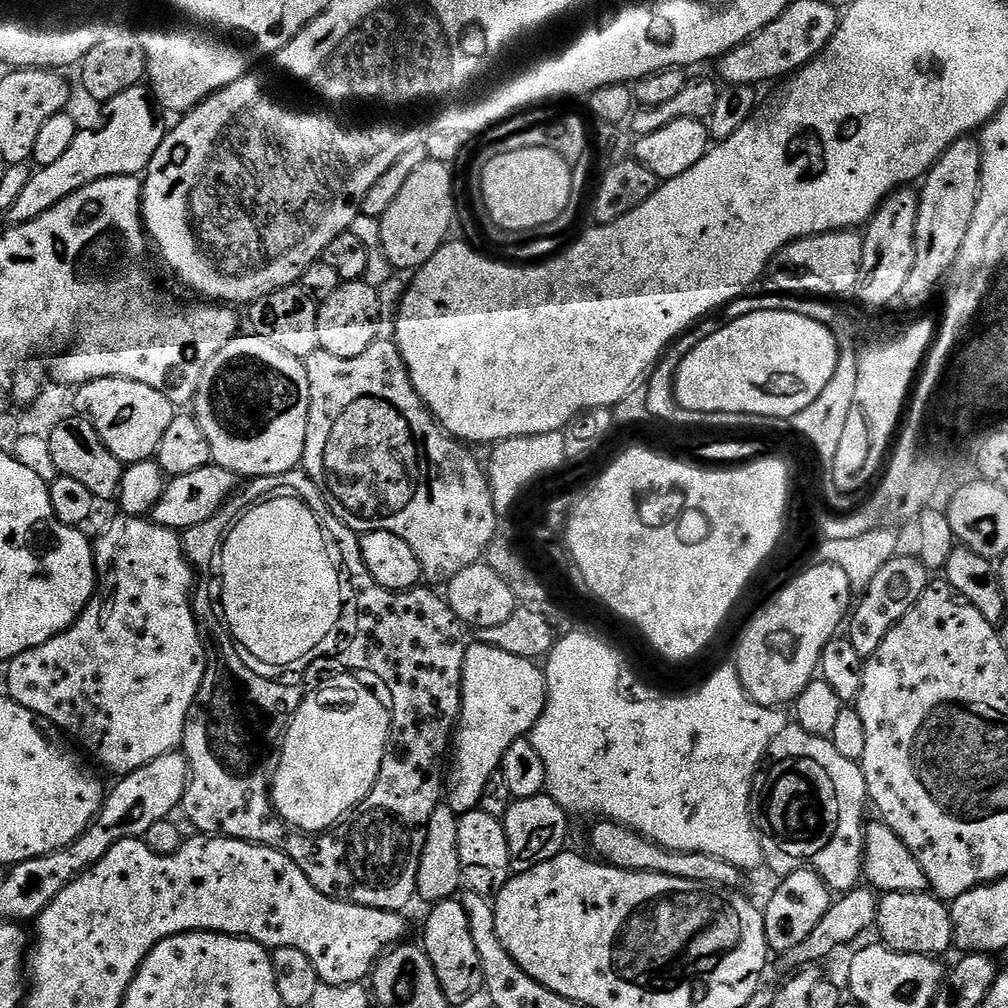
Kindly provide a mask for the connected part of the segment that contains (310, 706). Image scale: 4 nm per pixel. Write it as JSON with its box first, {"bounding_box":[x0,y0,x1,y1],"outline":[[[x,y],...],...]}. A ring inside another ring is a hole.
{"bounding_box":[270,674,388,834],"outline":[[[352,674],[341,675],[340,684],[334,691],[313,692],[304,698],[294,714],[294,720],[286,727],[290,740],[292,736],[292,752],[296,756],[304,756],[304,765],[299,776],[294,769],[288,768],[284,760],[278,761],[276,768],[274,764],[270,791],[276,815],[293,829],[309,834],[323,834],[335,829],[370,794],[372,776],[376,776],[376,764],[380,764],[380,752],[384,752],[384,728],[388,728],[384,708],[380,708],[380,704],[376,704],[364,688],[352,686]]]}

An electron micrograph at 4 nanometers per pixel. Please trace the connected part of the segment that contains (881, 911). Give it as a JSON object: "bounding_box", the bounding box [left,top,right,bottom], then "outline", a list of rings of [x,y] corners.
{"bounding_box":[875,892,953,957],"outline":[[[885,892],[879,897],[876,907],[875,931],[880,931],[879,939],[884,947],[893,952],[905,952],[911,956],[943,957],[943,952],[953,947],[953,927],[949,905],[935,894],[919,892],[918,894],[898,894],[897,892]]]}

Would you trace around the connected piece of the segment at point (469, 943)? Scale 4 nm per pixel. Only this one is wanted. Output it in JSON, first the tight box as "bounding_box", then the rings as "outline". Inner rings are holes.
{"bounding_box":[422,898,484,1006],"outline":[[[456,898],[431,905],[429,912],[432,913],[424,924],[422,947],[434,966],[434,974],[438,974],[442,994],[446,994],[453,1006],[460,1006],[476,995],[481,995],[484,987],[478,946],[474,946],[474,938],[470,935],[470,918]]]}

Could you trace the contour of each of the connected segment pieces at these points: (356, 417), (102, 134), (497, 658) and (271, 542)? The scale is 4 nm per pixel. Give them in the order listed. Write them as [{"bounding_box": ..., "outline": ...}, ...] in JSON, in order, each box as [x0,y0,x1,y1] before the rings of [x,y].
[{"bounding_box":[302,338,498,586],"outline":[[[377,338],[358,358],[334,358],[334,354],[317,350],[303,361],[310,378],[310,414],[302,468],[320,487],[319,495],[336,517],[357,534],[374,530],[398,534],[414,550],[423,579],[440,584],[436,586],[447,585],[466,566],[477,563],[498,535],[488,473],[485,465],[474,460],[471,447],[449,436],[432,417],[410,382],[395,343]]]},{"bounding_box":[6,86,166,225],"outline":[[[144,86],[131,88],[118,94],[118,98],[107,101],[103,108],[104,121],[97,128],[81,127],[62,158],[56,159],[51,166],[33,171],[30,182],[26,182],[22,189],[22,195],[6,213],[9,225],[25,224],[46,214],[46,210],[58,206],[58,202],[82,190],[87,184],[115,176],[140,176],[147,169],[166,135],[151,91]]]},{"bounding_box":[446,642,548,814],"outline":[[[479,642],[468,644],[461,682],[460,718],[446,768],[448,807],[457,814],[479,809],[486,782],[499,773],[506,750],[531,733],[547,701],[548,686],[537,661],[518,658]]]},{"bounding_box":[224,494,342,664],"outline":[[[290,494],[284,498],[273,495],[260,503],[260,512],[252,510],[246,514],[244,523],[228,541],[224,571],[228,619],[236,636],[262,660],[282,664],[303,659],[304,652],[309,652],[328,632],[336,616],[342,614],[340,575],[334,562],[330,562],[330,554],[326,554],[324,535],[316,532],[316,520],[304,512],[304,500],[295,500]]]}]

